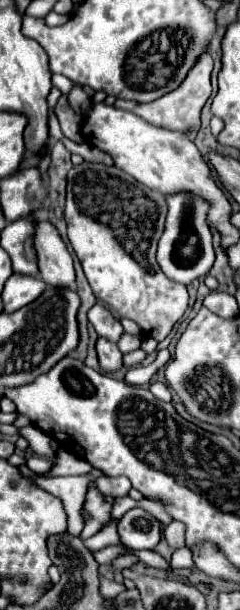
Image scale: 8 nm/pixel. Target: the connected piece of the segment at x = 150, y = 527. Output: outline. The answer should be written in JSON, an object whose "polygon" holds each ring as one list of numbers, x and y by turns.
{"polygon":[[141,508,129,510,117,524,119,538,127,548,153,550,161,540,161,524]]}

